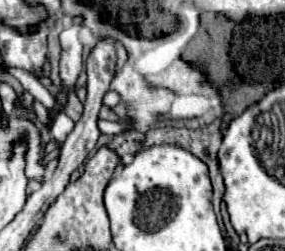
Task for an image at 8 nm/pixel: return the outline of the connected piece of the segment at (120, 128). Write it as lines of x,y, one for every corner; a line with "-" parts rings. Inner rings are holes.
98,119
97,125
102,134
106,134
109,136
118,135
133,129
129,124
126,123
113,122
102,119

